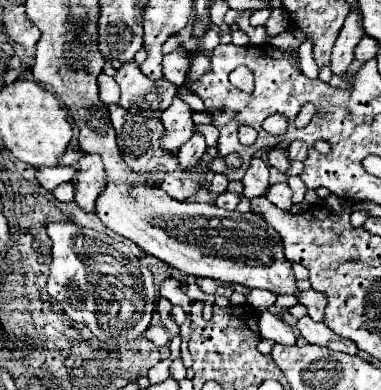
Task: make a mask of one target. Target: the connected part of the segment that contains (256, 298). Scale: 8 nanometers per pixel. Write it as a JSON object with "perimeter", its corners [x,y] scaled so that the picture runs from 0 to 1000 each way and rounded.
{"perimeter":[[[659,738],[654,754],[648,754],[648,774],[675,790],[675,795],[701,795],[706,785],[717,785],[727,769],[727,754],[722,749],[706,749],[706,744],[680,744],[680,738]]]}

